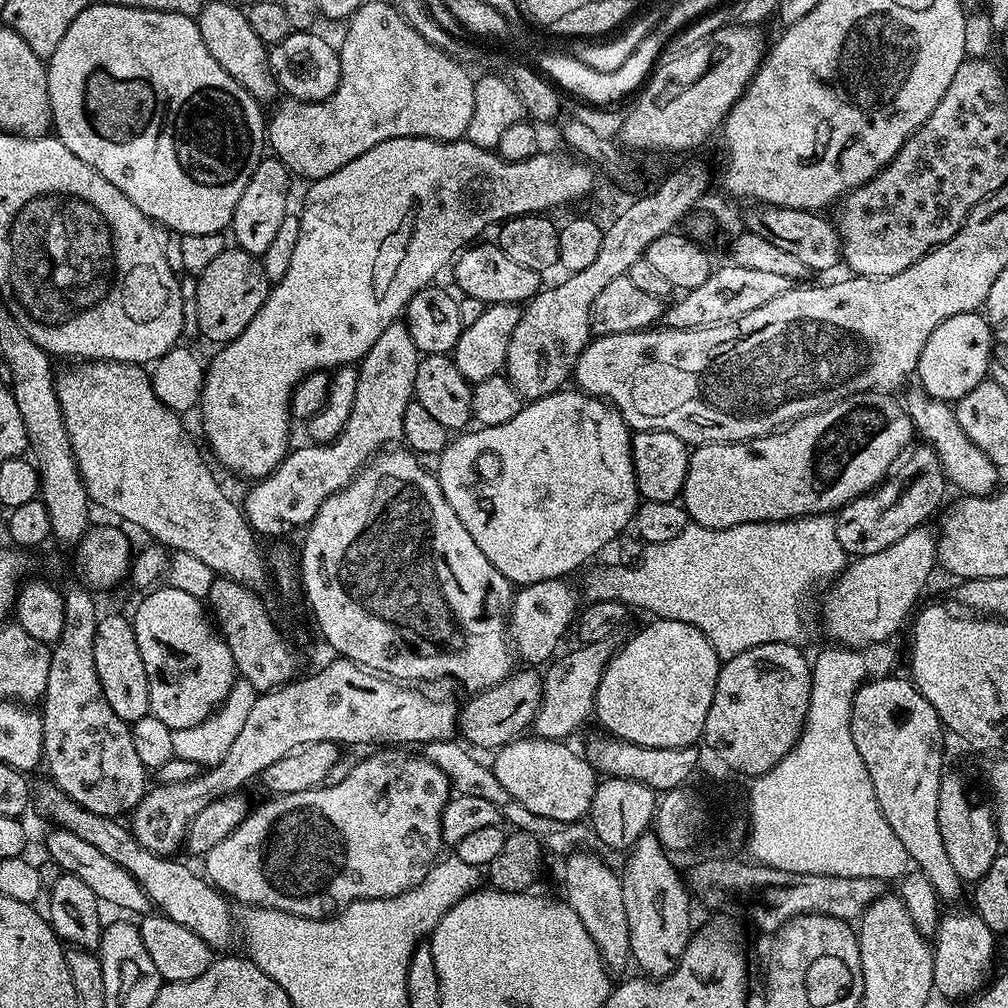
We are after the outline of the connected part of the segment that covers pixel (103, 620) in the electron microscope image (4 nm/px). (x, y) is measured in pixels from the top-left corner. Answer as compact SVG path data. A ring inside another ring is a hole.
M127 615L100 616L98 630L94 630L94 670L98 670L102 694L118 718L131 722L149 715L150 686L146 678L146 666L142 666L138 638L134 638L132 622Z

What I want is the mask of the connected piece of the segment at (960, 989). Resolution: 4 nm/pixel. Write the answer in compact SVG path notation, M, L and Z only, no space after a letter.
M975 911L941 915L932 950L933 989L939 995L941 992L948 1000L956 1000L959 996L971 997L993 975L992 959L996 956L996 940L997 933L993 932L990 926L986 926L986 922L982 922L982 918L977 916Z

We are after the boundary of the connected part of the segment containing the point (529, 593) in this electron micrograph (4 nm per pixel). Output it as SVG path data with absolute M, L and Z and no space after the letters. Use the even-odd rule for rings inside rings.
M561 578L559 580L543 580L542 582L534 582L533 584L523 585L513 595L512 610L510 613L510 636L514 641L515 651L524 660L529 660L529 665L540 666L545 662L551 661L557 655L558 649L556 647L560 644L560 639L567 634L568 628L573 627L574 621L578 616L578 604L576 608L576 596L578 600L578 592L568 585L567 579Z

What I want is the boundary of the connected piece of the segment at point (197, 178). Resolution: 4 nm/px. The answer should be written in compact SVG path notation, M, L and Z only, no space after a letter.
M108 2L108 4L89 3L88 7L82 10L82 14L78 14L78 18L74 18L74 22L70 22L70 30L66 30L62 42L58 42L58 50L54 50L54 54L47 57L46 67L48 69L48 93L50 94L55 135L72 153L78 154L78 158L82 158L82 162L86 162L91 168L98 170L98 174L102 174L102 178L106 178L106 182L114 182L114 186L118 186L118 190L122 190L122 194L126 194L126 198L130 198L130 202L134 202L134 206L138 206L138 210L142 210L142 214L146 214L149 220L156 224L164 224L167 228L173 228L181 236L224 232L231 225L234 206L238 206L238 198L242 198L242 190L246 190L246 182L250 182L250 174L254 174L254 170L266 156L266 112L259 100L255 100L247 90L238 86L238 82L234 82L234 78L230 74L226 74L226 70L222 70L222 66L218 66L218 62L214 62L210 50L206 50L206 42L202 42L202 34L193 17L183 16L177 12L155 12L145 8L127 8L126 6L118 6L115 2Z

